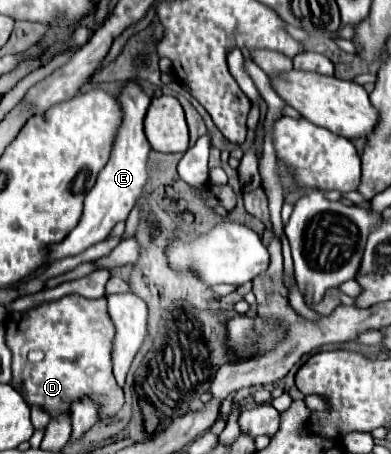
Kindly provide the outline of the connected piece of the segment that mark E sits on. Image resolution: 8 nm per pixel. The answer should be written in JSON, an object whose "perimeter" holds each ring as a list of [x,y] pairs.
{"perimeter":[[[128,82],[120,94],[120,104],[124,108],[124,122],[122,128],[116,136],[116,144],[112,148],[112,156],[108,160],[108,164],[100,170],[98,180],[94,184],[94,188],[86,194],[84,200],[84,214],[78,222],[78,226],[58,244],[52,244],[46,252],[46,262],[52,264],[56,260],[68,258],[68,256],[76,256],[80,252],[84,252],[86,248],[106,240],[112,232],[112,228],[126,220],[130,210],[134,208],[138,196],[142,194],[146,182],[148,182],[148,162],[150,162],[150,154],[152,154],[152,146],[144,134],[144,116],[148,112],[150,106],[150,96],[146,96],[138,84]]]}

